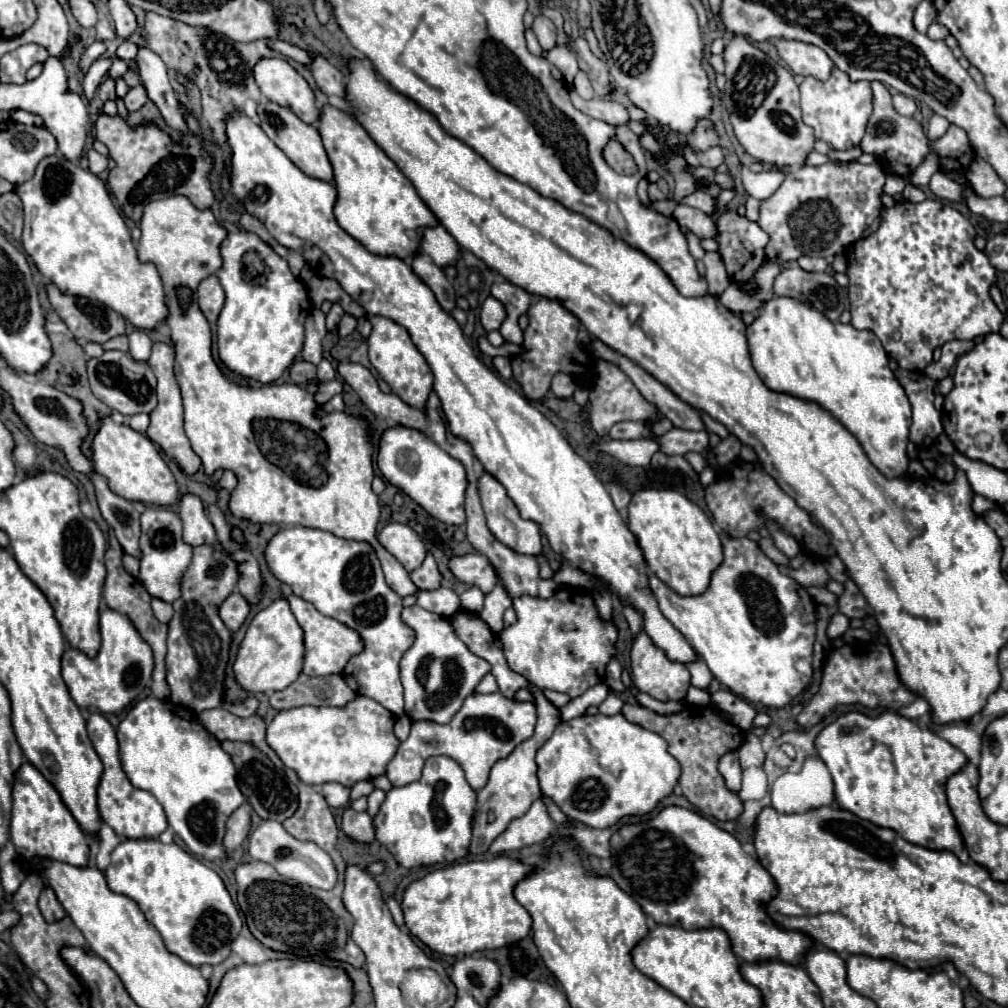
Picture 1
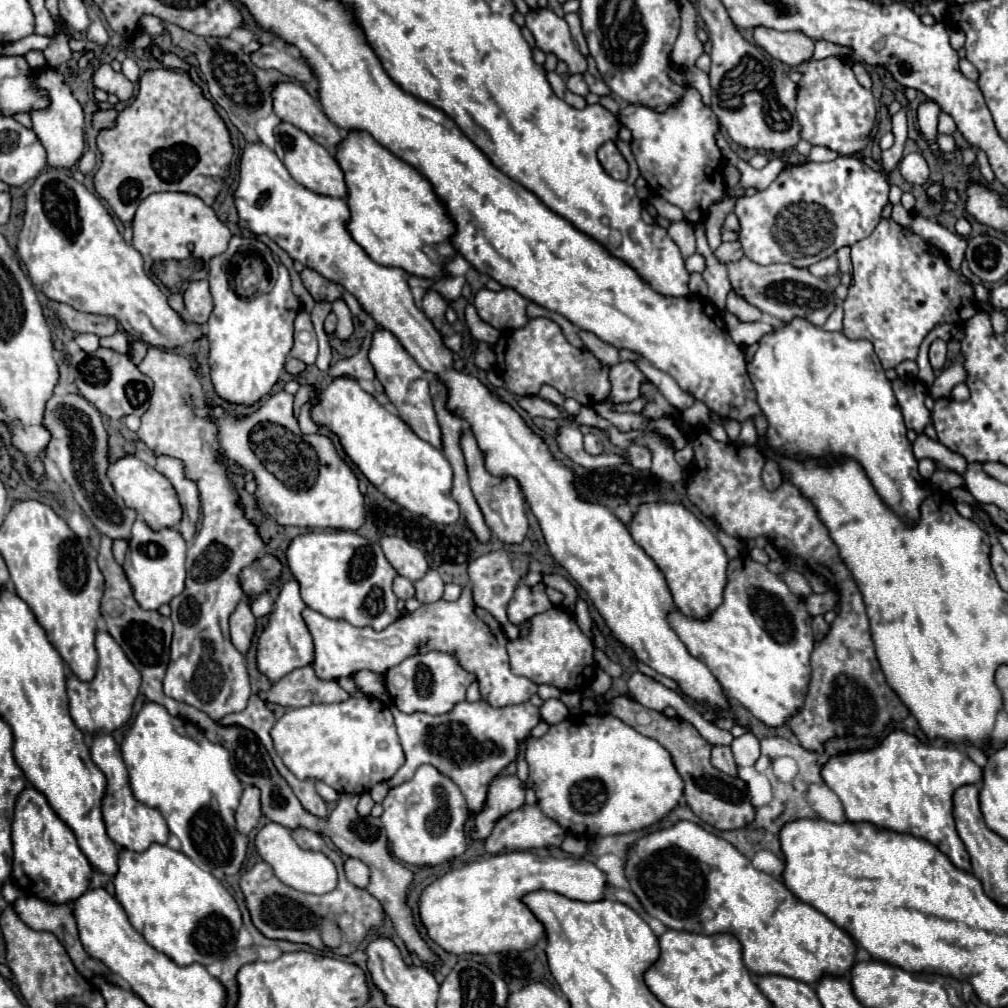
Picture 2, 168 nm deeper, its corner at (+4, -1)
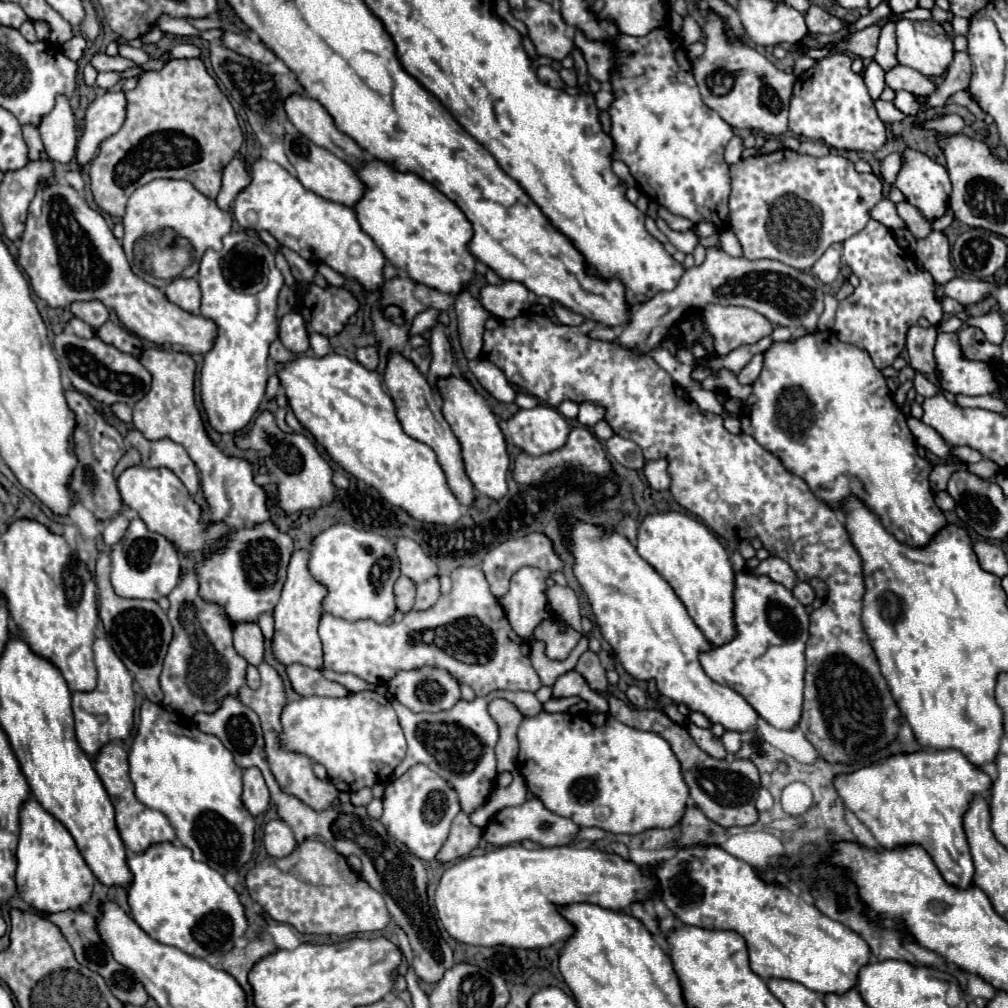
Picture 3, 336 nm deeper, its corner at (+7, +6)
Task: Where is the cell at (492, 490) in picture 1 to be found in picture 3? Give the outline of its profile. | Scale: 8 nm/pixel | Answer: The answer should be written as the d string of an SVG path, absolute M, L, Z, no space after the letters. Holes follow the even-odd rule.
M442 379L438 381L438 389L442 395L442 413L448 425L452 427L456 439L462 447L462 461L466 467L466 475L470 477L474 489L492 501L500 501L508 493L508 453L506 453L506 441L504 433L498 427L496 417L492 415L486 401L474 391L474 387L466 379Z

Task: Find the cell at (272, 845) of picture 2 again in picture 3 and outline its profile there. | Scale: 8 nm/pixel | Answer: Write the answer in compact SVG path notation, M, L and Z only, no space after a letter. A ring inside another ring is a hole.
M280 819L268 821L264 827L264 847L270 857L276 857L276 859L288 857L296 847L292 829Z

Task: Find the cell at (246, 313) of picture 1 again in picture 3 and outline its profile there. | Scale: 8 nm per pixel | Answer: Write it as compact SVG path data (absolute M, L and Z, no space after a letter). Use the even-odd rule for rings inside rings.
M206 251L200 261L200 271L198 271L198 283L202 289L202 315L206 319L212 319L218 327L214 345L204 355L204 367L200 373L200 391L202 391L202 403L204 403L210 425L214 429L218 429L220 433L236 433L248 425L248 421L260 407L260 401L266 393L266 381L270 375L268 373L268 349L270 349L270 343L274 339L278 339L278 331L280 331L280 319L276 315L276 311L278 311L276 301L278 301L280 289L284 287L284 277L276 269L276 265L270 261L270 273L268 273L266 287L254 295L248 295L244 291L232 289L230 281L224 277L224 271L220 265L222 257L224 257L224 253Z

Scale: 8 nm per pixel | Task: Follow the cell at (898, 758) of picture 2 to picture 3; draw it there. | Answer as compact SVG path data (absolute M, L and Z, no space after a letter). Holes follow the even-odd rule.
M958 749L914 751L914 753L890 755L872 765L860 767L858 771L836 775L834 787L840 799L844 801L844 805L870 829L870 833L882 847L892 849L904 843L918 843L930 853L942 877L950 885L964 889L972 883L974 865L972 865L972 855L968 851L968 843L966 843L966 835L962 827L962 815L974 795L988 793L988 789L992 787L992 779L980 767L972 765Z

